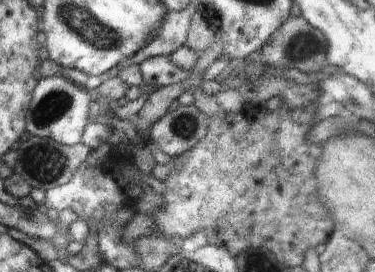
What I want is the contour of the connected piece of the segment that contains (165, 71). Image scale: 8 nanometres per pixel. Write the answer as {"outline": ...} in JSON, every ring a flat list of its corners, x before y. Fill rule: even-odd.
{"outline":[[149,57,139,65,139,68,142,82,153,86,176,85,190,77,190,71,181,70,167,57]]}

